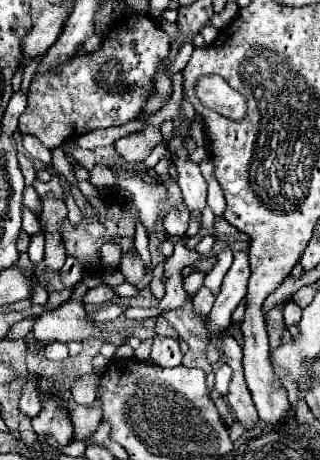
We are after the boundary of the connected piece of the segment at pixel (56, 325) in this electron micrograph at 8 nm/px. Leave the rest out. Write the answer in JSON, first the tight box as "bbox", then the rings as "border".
{"bbox":[32,280,98,342],"border":[[[80,280],[68,302],[64,302],[60,308],[44,312],[42,316],[36,318],[32,336],[38,342],[54,342],[54,340],[86,342],[90,338],[96,338],[98,326],[96,326],[96,322],[88,320],[84,304],[82,304],[82,296],[86,290],[88,290],[88,286]]]}

